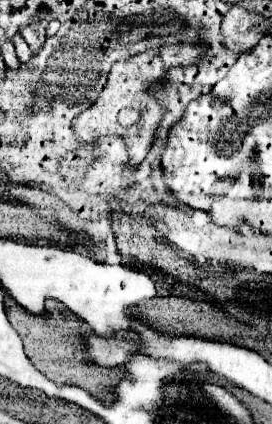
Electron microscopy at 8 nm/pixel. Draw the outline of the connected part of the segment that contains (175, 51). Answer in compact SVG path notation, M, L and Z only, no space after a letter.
M161 45L145 53L139 53L129 61L117 61L111 67L111 73L99 99L83 115L73 119L73 131L77 135L77 141L85 147L91 147L101 135L119 135L127 143L129 169L137 169L151 147L153 133L163 113L163 107L157 105L155 97L149 93L149 87L167 69L177 65L193 65L195 61L199 61L205 49L205 45Z

